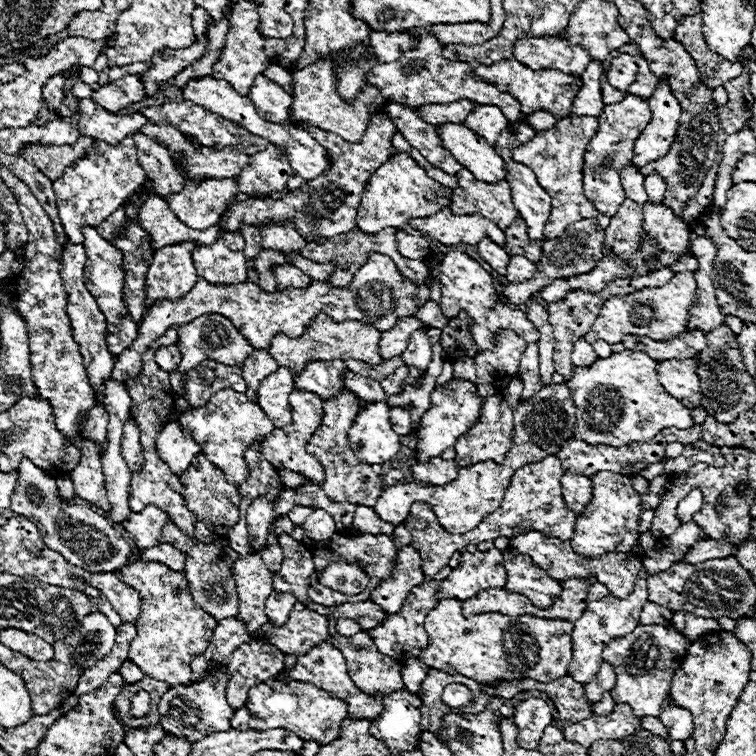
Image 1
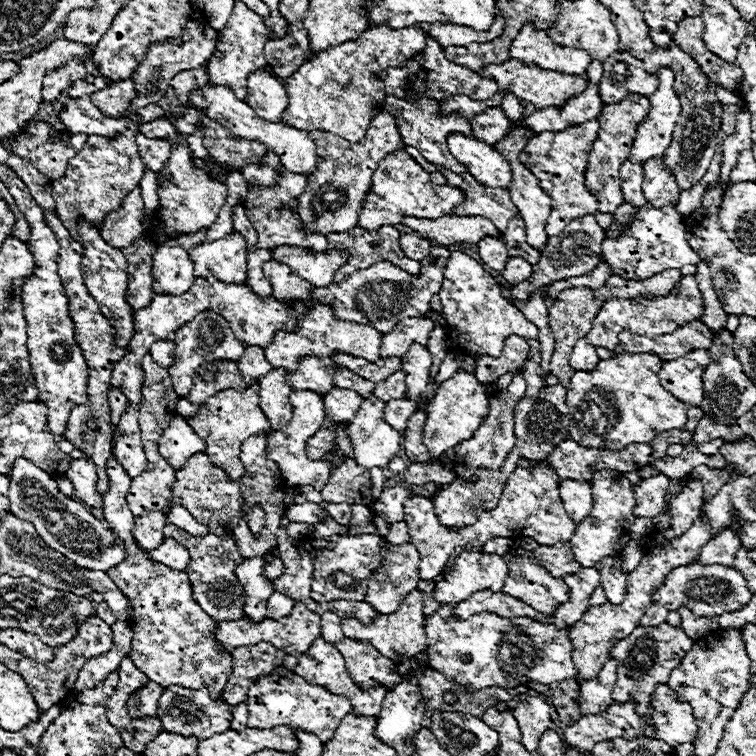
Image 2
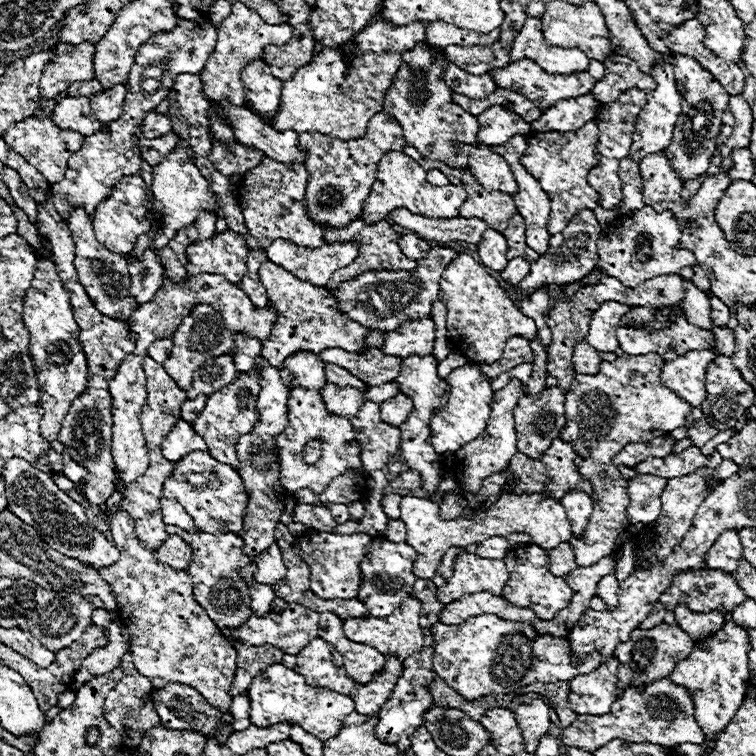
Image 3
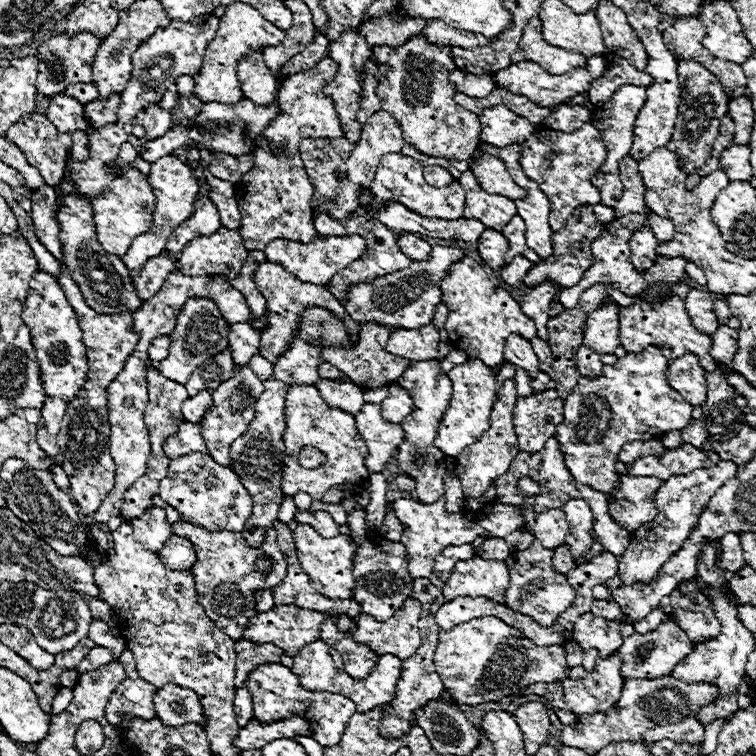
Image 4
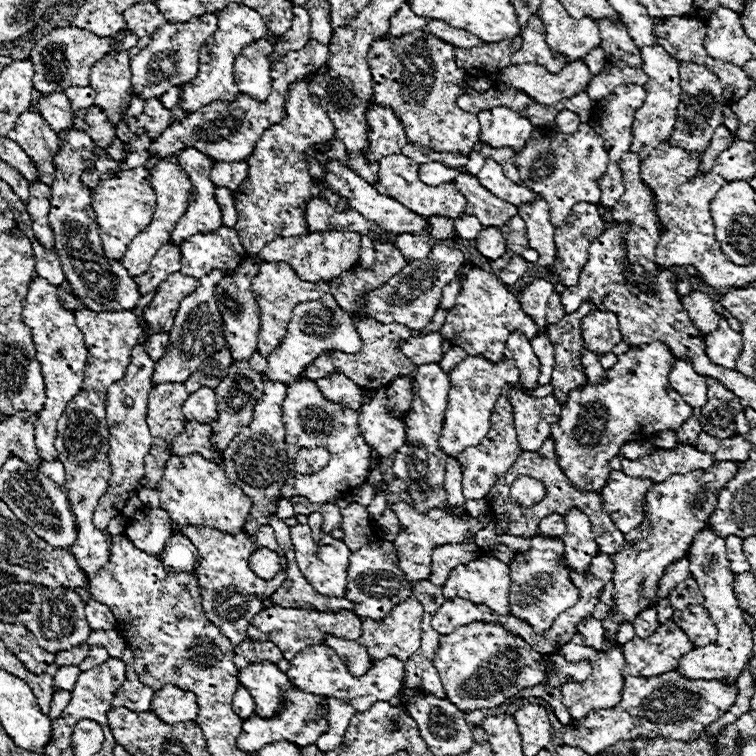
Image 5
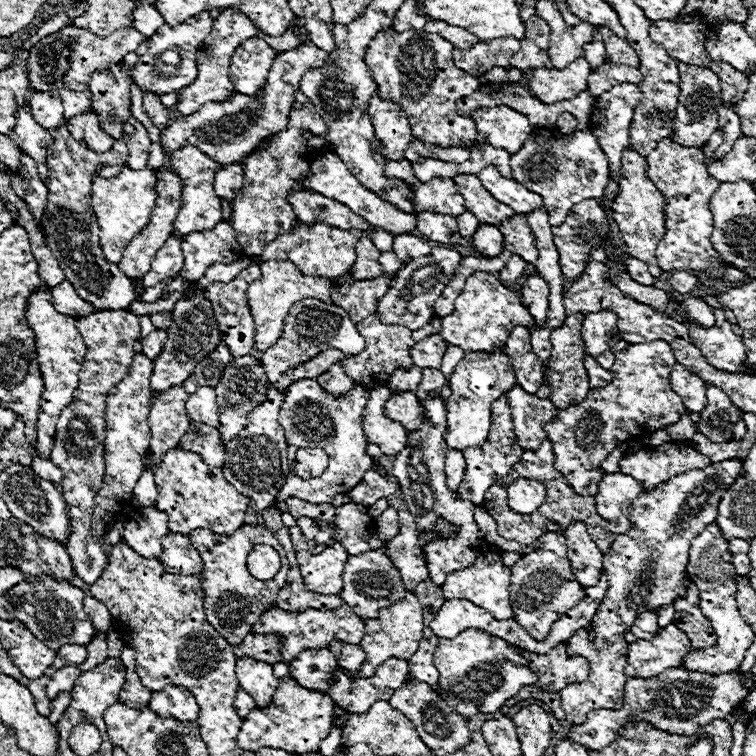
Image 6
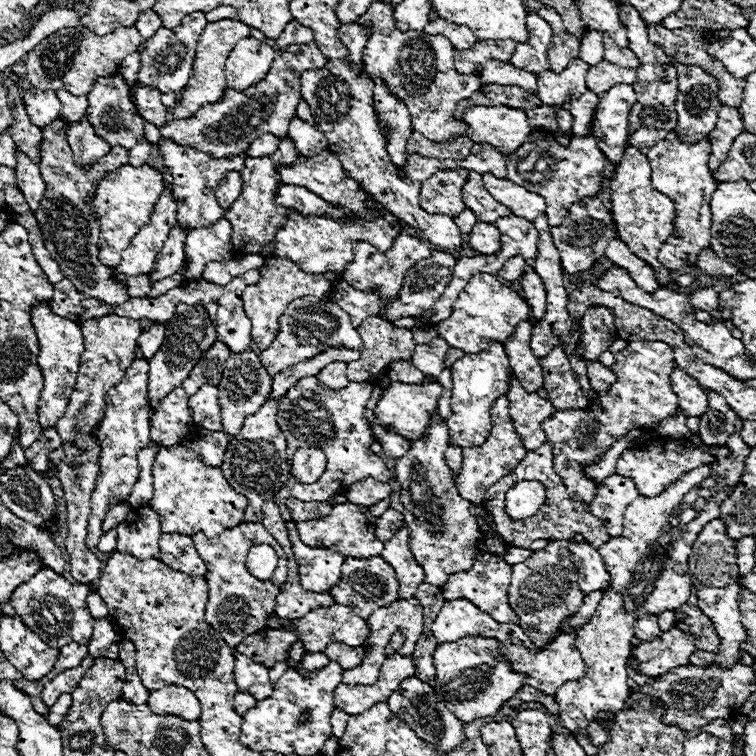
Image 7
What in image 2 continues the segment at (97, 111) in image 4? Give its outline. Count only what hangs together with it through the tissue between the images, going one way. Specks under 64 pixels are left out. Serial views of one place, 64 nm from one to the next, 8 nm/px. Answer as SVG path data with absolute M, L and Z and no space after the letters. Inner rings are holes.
M122 80L120 84L110 84L104 90L94 92L90 98L92 98L92 104L104 116L118 118L118 116L122 116L126 112L132 96L136 96L134 82L132 80Z

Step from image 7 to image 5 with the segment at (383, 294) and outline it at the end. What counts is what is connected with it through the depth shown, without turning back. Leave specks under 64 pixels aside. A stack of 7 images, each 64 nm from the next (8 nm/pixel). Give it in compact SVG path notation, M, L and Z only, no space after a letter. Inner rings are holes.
M398 234L394 238L394 244L408 262L430 254L430 240L424 236L418 236L418 234ZM362 236L360 242L360 258L358 258L358 266L364 270L372 270L374 264L374 244L370 242L368 236Z

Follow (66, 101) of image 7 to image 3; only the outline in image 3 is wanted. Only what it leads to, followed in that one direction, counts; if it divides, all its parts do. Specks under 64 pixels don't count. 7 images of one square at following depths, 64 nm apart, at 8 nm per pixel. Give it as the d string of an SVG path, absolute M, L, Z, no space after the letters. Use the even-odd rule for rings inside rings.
M88 80L88 82L72 84L72 86L66 90L66 94L68 94L68 96L76 96L76 98L80 98L80 96L92 98L92 96L96 96L100 90L102 90L102 88L100 88L100 82L98 82L98 80Z

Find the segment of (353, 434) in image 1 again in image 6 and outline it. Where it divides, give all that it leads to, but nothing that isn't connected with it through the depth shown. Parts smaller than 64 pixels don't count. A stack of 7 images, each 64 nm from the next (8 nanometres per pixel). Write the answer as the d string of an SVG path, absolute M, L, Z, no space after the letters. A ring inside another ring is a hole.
M386 386L370 390L370 400L362 414L362 424L368 440L372 444L378 444L382 454L396 456L408 446L408 436L400 424L388 420L384 416L384 402L388 400L390 390Z

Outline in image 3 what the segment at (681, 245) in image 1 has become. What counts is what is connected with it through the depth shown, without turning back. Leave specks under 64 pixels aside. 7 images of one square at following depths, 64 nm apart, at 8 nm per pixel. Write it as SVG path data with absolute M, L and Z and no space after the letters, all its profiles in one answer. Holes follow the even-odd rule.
M642 208L630 214L624 214L620 218L614 218L600 234L600 240L596 242L598 248L598 264L596 270L602 270L604 276L612 276L620 280L626 288L638 288L642 282L662 276L662 274L680 274L684 266L694 266L696 258L688 250L674 250L674 246L680 242L680 226L676 224L676 218L672 212L654 212L652 208ZM640 234L650 236L652 240L652 256L646 264L640 264L636 260L636 240Z

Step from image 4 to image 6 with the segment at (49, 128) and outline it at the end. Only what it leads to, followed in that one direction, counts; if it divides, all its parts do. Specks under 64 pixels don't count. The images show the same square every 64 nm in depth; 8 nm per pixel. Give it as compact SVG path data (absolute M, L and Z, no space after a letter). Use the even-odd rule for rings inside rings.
M18 108L15 114L16 126L8 132L8 136L18 144L18 148L32 156L40 168L40 176L46 182L46 148L52 144L52 136L46 128L38 126L26 108Z

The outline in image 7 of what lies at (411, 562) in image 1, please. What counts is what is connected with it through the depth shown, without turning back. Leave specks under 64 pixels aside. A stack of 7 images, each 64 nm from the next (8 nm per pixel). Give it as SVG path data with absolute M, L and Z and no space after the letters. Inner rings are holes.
M372 556L372 558L346 558L342 564L342 578L340 584L334 584L328 594L344 606L350 606L360 618L368 620L374 610L388 606L390 602L398 600L398 582L394 568L382 558L382 556Z

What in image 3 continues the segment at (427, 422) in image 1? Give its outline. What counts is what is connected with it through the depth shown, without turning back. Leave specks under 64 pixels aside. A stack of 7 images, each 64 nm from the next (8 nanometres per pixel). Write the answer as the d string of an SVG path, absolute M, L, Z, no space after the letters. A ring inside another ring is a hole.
M474 362L456 368L446 380L450 384L450 400L444 406L444 410L440 410L432 418L430 428L432 428L432 446L436 448L436 452L440 452L440 454L452 452L454 454L464 444L478 438L480 432L484 430L484 426L488 424L494 390L492 390L490 380L480 374L480 364L474 364Z

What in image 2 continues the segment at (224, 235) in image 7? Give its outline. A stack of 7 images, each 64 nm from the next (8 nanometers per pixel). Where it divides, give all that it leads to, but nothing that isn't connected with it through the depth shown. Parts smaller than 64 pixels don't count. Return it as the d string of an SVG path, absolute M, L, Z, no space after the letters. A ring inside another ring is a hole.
M238 232L214 242L202 242L188 250L196 276L216 276L226 284L242 284L246 280L246 238Z

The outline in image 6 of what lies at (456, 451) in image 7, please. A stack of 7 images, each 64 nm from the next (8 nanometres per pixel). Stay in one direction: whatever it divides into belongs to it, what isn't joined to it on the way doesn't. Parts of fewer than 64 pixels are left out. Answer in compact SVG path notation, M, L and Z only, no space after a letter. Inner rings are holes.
M456 450L446 452L446 472L448 472L448 486L452 488L452 492L456 492L458 484L462 480L462 474L464 474L464 456L462 456L462 452L456 452Z

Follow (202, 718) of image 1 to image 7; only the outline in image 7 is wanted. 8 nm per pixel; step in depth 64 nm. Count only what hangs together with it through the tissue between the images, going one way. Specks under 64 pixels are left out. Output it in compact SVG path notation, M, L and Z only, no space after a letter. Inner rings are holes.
M166 686L160 690L150 690L148 706L152 712L160 712L160 716L174 714L184 720L200 718L200 702L188 688L182 686Z

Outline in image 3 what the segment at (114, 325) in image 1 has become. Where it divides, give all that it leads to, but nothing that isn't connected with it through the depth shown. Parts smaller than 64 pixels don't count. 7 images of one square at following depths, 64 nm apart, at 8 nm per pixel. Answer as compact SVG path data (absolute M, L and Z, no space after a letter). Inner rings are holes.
M84 206L72 208L70 218L68 218L68 230L70 230L72 242L76 246L74 266L76 266L78 282L88 292L88 298L92 300L94 308L104 312L106 316L116 316L116 320L128 320L130 314L138 308L138 302L136 302L136 298L130 296L130 286L132 284L130 284L130 276L128 276L128 262L126 262L126 258L120 256L120 254L110 252L108 248L104 248L96 240L92 218L84 210Z

